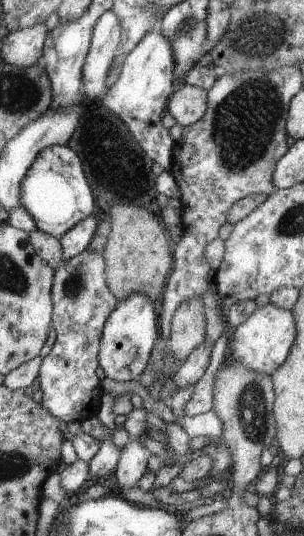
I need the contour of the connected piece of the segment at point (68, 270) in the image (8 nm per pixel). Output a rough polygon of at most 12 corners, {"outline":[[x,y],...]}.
{"outline":[[83,248],[54,271],[56,338],[36,376],[61,422],[99,410],[95,374],[118,302],[102,252]]}

